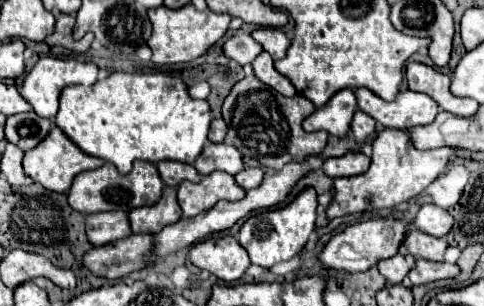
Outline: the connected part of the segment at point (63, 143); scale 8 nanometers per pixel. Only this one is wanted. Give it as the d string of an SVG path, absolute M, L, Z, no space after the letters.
M52 127L50 129L50 135L46 135L46 139L42 143L38 143L38 147L30 149L26 155L24 155L24 171L26 175L30 175L34 181L42 183L46 189L50 191L58 191L58 193L66 193L72 185L72 179L82 173L82 171L88 171L88 169L98 169L102 167L104 161L98 159L98 157L92 157L88 153L84 153L82 149L76 147L76 143L66 137L66 133L58 127Z

